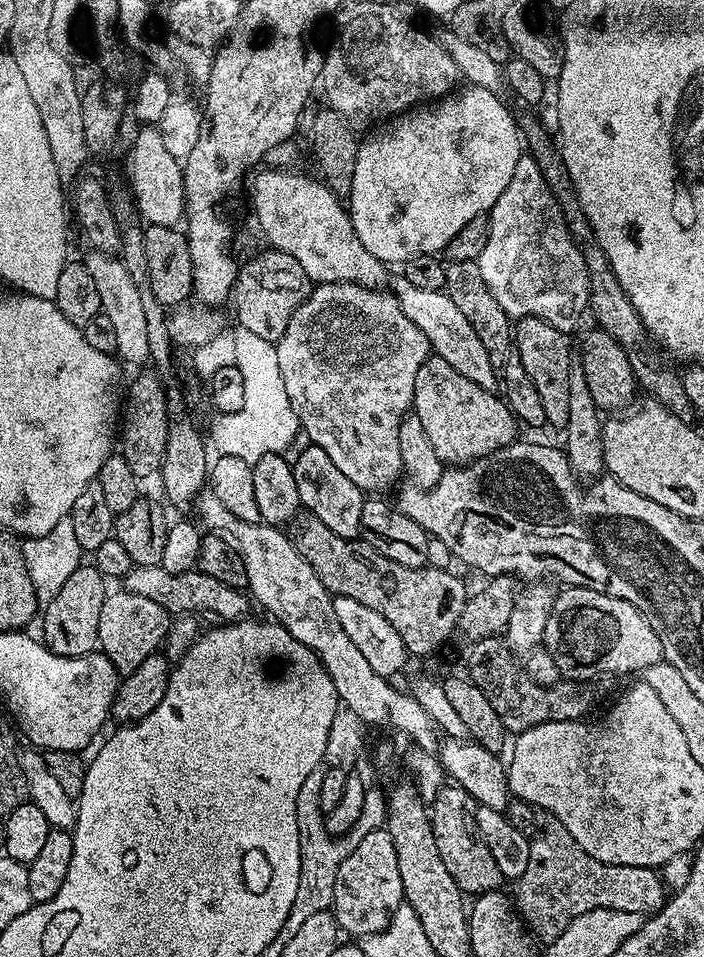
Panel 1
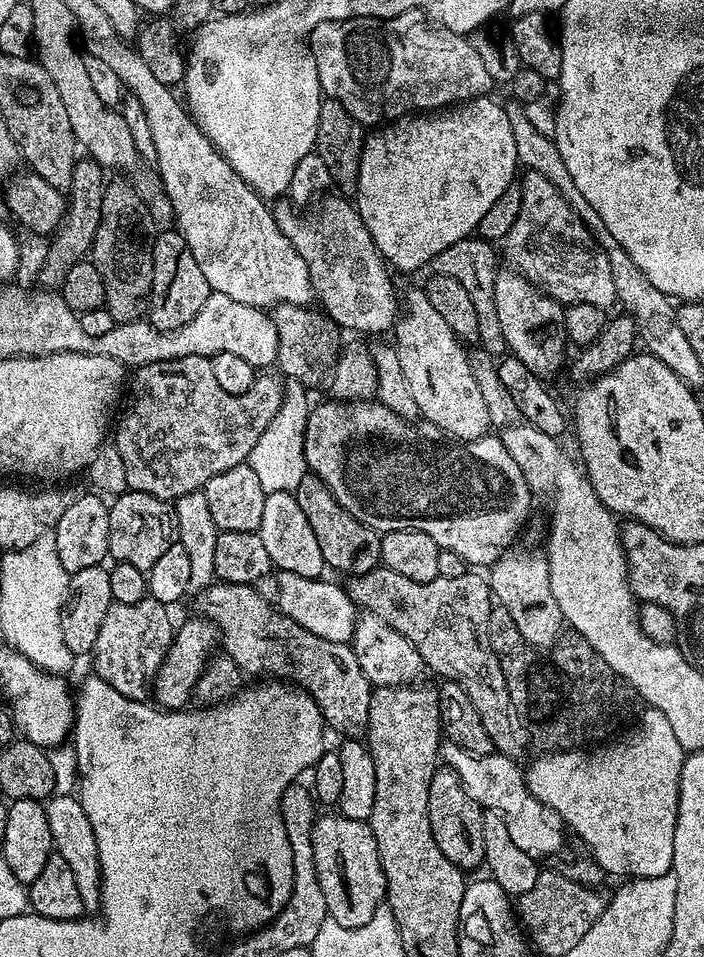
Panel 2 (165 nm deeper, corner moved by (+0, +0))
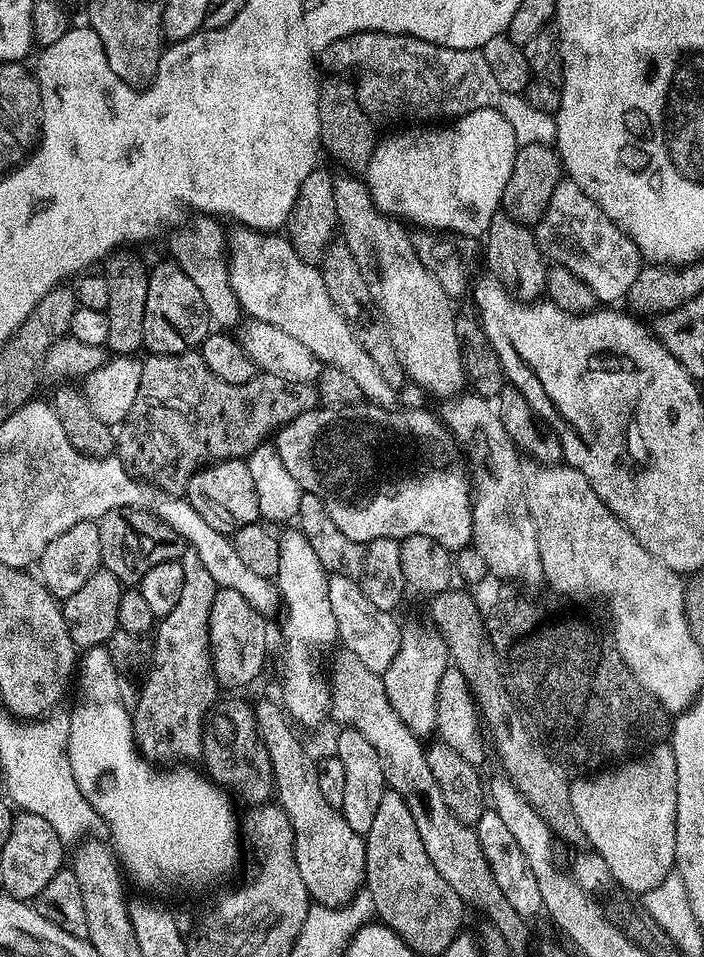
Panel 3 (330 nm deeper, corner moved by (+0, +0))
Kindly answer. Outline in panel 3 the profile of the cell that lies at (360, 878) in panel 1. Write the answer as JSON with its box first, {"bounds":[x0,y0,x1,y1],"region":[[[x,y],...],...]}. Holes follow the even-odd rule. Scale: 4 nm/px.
{"bounds":[254,700,364,908],"region":[[[260,700],[254,704],[256,725],[260,742],[270,758],[274,796],[280,809],[290,818],[290,826],[294,830],[294,858],[298,862],[298,874],[302,874],[302,882],[306,882],[309,897],[315,903],[325,904],[331,908],[347,905],[364,884],[364,837],[359,836],[350,825],[339,808],[330,806],[318,786],[318,770],[314,756],[304,749],[302,741],[296,737],[297,729],[286,715],[283,707],[272,700]]]}

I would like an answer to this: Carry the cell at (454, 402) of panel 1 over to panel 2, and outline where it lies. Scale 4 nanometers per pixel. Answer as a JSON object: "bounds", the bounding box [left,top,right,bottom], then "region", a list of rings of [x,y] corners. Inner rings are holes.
{"bounds":[394,286,490,440],"region":[[[417,286],[408,292],[408,297],[403,297],[402,304],[408,309],[399,313],[398,319],[394,325],[394,333],[396,332],[396,340],[394,339],[394,347],[398,354],[398,362],[402,362],[402,370],[406,370],[406,378],[410,381],[410,390],[414,393],[414,402],[418,402],[418,410],[423,419],[430,421],[434,426],[438,426],[444,431],[445,436],[454,440],[477,440],[483,436],[489,435],[490,432],[490,410],[486,410],[486,402],[482,398],[482,390],[478,390],[478,382],[474,382],[474,374],[472,373],[472,362],[469,353],[464,353],[465,345],[456,336],[454,330],[446,324],[445,319],[438,314],[437,310],[430,304],[427,294],[425,294],[423,287]]]}

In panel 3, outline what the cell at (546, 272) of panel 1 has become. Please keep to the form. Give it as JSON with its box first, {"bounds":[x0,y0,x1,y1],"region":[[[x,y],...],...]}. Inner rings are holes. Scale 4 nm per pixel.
{"bounds":[534,178,642,306],"region":[[[562,178],[554,188],[546,214],[534,226],[540,251],[553,265],[578,274],[590,290],[594,290],[597,301],[612,306],[628,295],[634,278],[638,278],[642,257],[638,246],[628,234],[614,223],[592,199],[570,179]]]}

